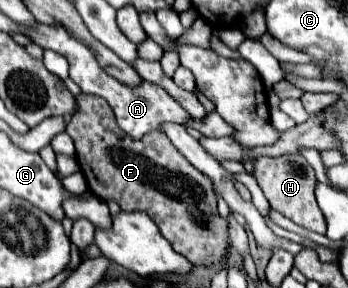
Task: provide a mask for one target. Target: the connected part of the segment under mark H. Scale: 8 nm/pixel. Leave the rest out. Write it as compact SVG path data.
M289 153L279 157L259 157L259 161L255 161L255 179L263 189L271 209L279 211L281 215L289 217L291 221L295 221L305 229L311 229L321 235L325 233L325 219L323 219L323 213L319 213L319 207L315 201L315 185L317 185L315 171L305 161L303 155Z

